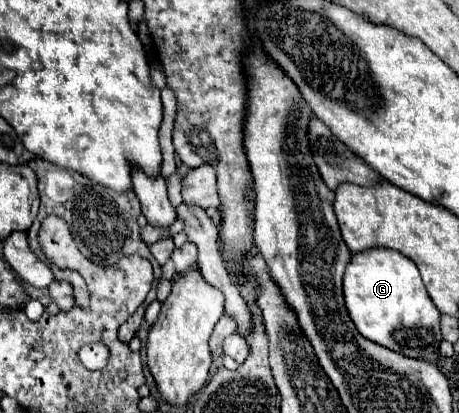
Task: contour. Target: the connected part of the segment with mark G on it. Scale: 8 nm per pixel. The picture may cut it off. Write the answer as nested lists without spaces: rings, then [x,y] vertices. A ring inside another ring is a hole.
[[[386,247],[354,253],[344,271],[344,301],[350,319],[366,339],[416,359],[438,353],[440,311],[428,299],[418,267],[402,253]]]

